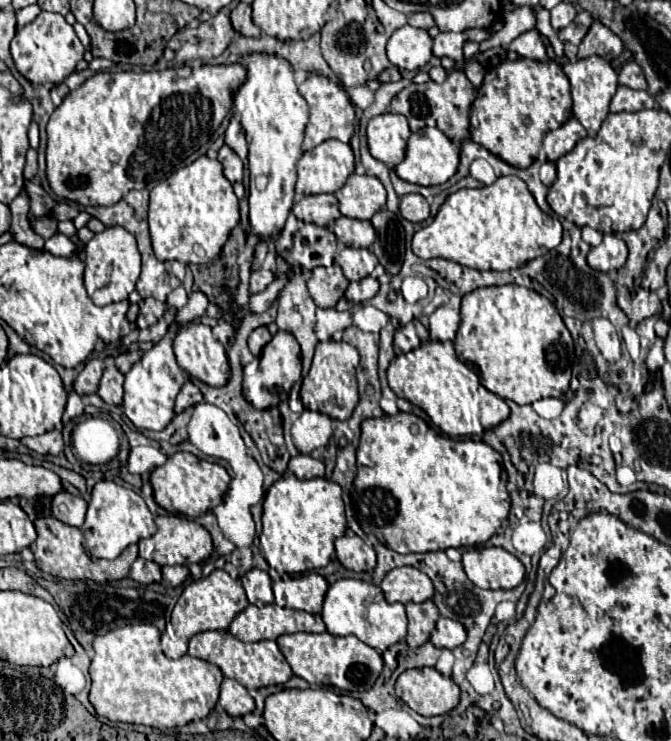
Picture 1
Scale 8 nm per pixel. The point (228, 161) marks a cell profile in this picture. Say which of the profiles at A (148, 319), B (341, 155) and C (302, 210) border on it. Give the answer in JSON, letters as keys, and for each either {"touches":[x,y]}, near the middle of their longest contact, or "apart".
{"A":"apart","B":"apart","C":"apart"}

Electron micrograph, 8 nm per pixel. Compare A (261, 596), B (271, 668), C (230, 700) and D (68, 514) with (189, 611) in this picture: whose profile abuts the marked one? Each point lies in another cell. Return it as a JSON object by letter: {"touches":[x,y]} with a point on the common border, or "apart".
{"A":{"touches":[244,591]},"B":{"touches":[201,632]},"C":"apart","D":"apart"}

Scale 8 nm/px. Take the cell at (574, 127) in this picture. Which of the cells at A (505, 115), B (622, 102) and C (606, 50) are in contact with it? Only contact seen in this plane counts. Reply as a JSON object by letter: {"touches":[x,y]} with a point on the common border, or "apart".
{"A":{"touches":[553,130]},"B":"apart","C":"apart"}

